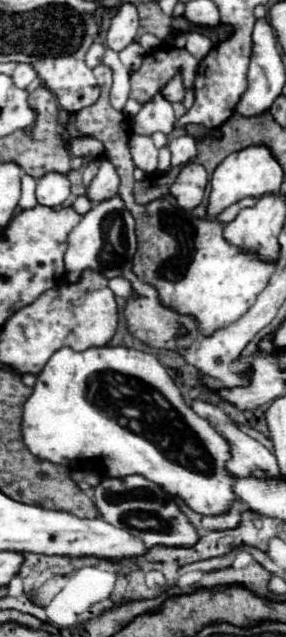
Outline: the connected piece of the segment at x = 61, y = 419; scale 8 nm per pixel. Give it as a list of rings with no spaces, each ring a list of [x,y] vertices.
[[[62,347],[58,349],[50,361],[44,365],[44,369],[40,371],[40,375],[36,377],[36,385],[34,391],[30,395],[30,399],[24,405],[24,415],[22,415],[22,437],[26,447],[40,459],[44,461],[52,461],[70,469],[94,469],[98,475],[114,475],[114,477],[126,477],[126,475],[142,475],[154,483],[158,483],[160,487],[164,487],[170,495],[178,495],[184,499],[184,503],[194,509],[200,515],[220,515],[220,513],[228,513],[230,507],[234,505],[234,501],[238,499],[238,495],[234,493],[234,477],[228,473],[226,469],[226,461],[232,457],[230,453],[230,445],[228,441],[218,435],[214,431],[214,427],[210,427],[210,423],[206,419],[202,419],[200,415],[196,415],[182,399],[178,387],[174,385],[172,377],[166,373],[166,369],[158,363],[158,359],[150,353],[138,351],[138,349],[128,349],[128,347],[90,347],[86,351],[74,351],[70,347]]]

